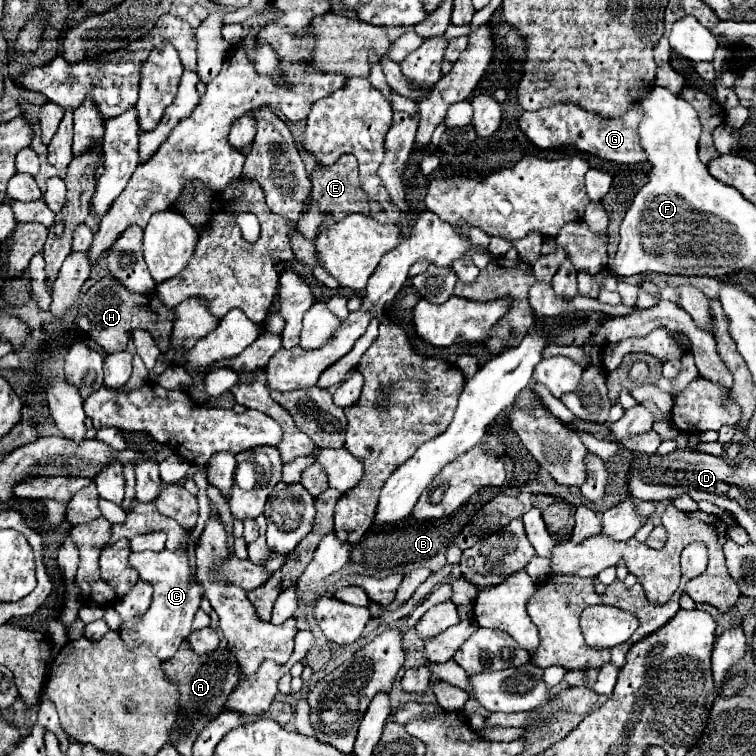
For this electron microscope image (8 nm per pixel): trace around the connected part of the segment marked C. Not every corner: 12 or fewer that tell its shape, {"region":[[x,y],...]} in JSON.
{"region":[[132,554],[154,588],[144,618],[124,622],[126,648],[162,662],[190,634],[202,600],[184,554]]}

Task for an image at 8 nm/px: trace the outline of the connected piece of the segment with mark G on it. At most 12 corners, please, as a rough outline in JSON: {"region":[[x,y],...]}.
{"region":[[574,104],[524,112],[538,148],[574,146],[608,162],[646,160],[640,106],[602,118]]}

